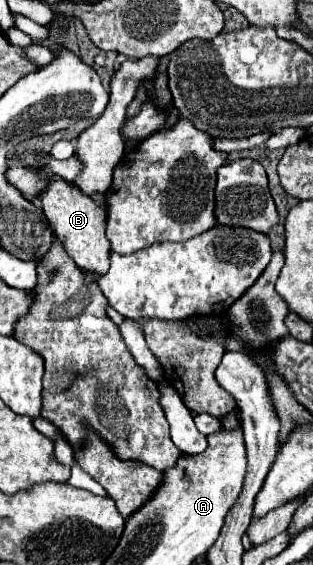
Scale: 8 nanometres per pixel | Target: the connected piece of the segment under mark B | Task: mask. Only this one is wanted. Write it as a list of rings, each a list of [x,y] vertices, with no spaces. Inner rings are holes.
[[[52,175],[48,179],[48,185],[44,191],[40,191],[38,199],[42,203],[44,215],[48,217],[54,229],[54,235],[64,245],[64,251],[68,253],[68,257],[84,271],[92,271],[96,275],[102,275],[104,271],[108,271],[110,243],[104,235],[104,211],[98,209],[98,205],[86,193],[78,191],[76,185],[64,181],[58,175]]]

